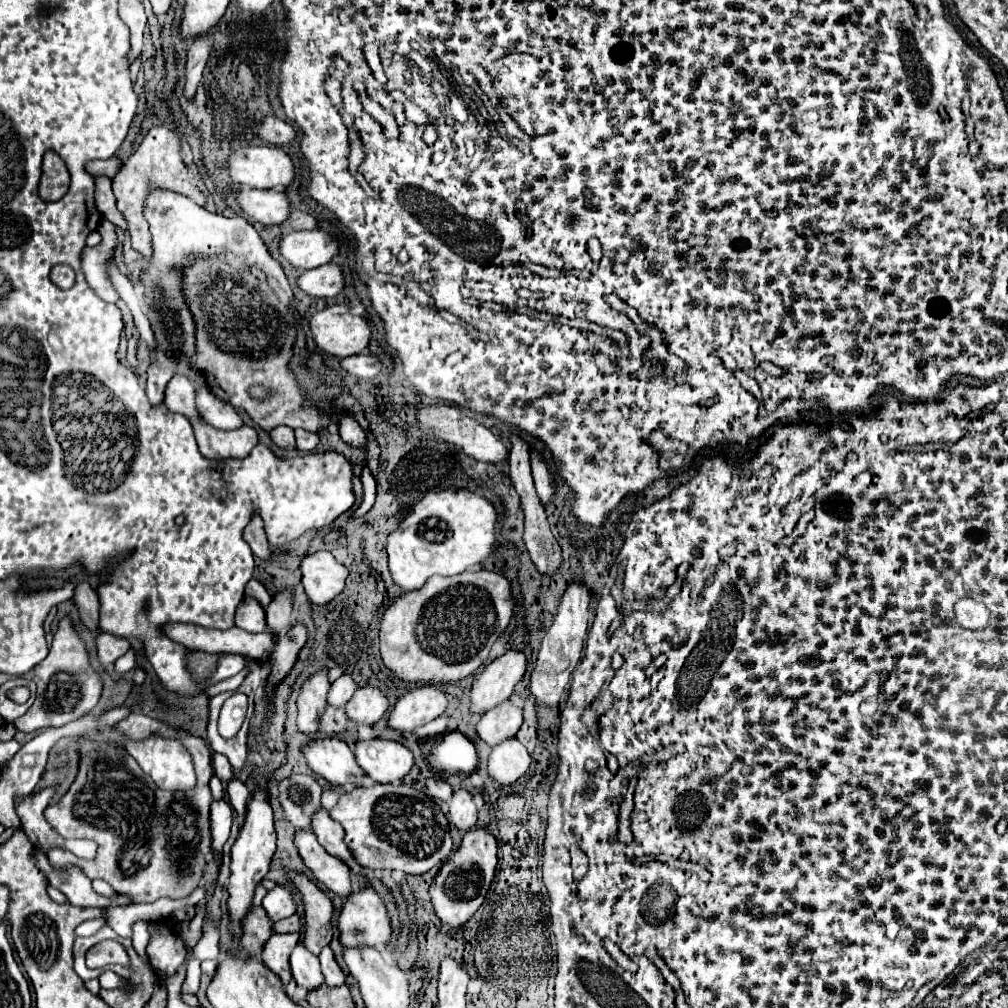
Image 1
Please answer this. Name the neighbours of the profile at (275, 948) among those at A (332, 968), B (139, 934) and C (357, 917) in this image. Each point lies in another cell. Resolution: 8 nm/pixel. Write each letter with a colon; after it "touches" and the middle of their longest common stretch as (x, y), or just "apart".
A: apart
B: apart
C: apart

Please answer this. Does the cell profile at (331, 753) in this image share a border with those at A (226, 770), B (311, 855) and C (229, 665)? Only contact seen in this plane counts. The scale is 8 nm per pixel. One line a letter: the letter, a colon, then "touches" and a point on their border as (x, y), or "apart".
A: apart
B: apart
C: apart

